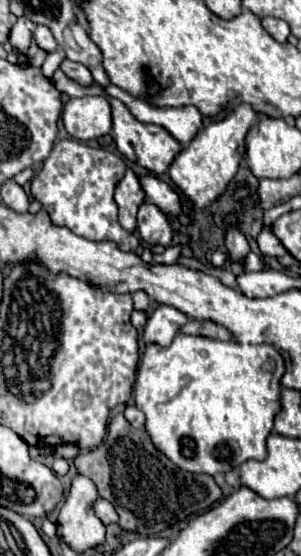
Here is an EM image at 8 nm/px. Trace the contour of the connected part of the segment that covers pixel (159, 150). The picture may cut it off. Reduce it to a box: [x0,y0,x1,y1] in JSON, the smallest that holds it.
[87,85,181,175]

